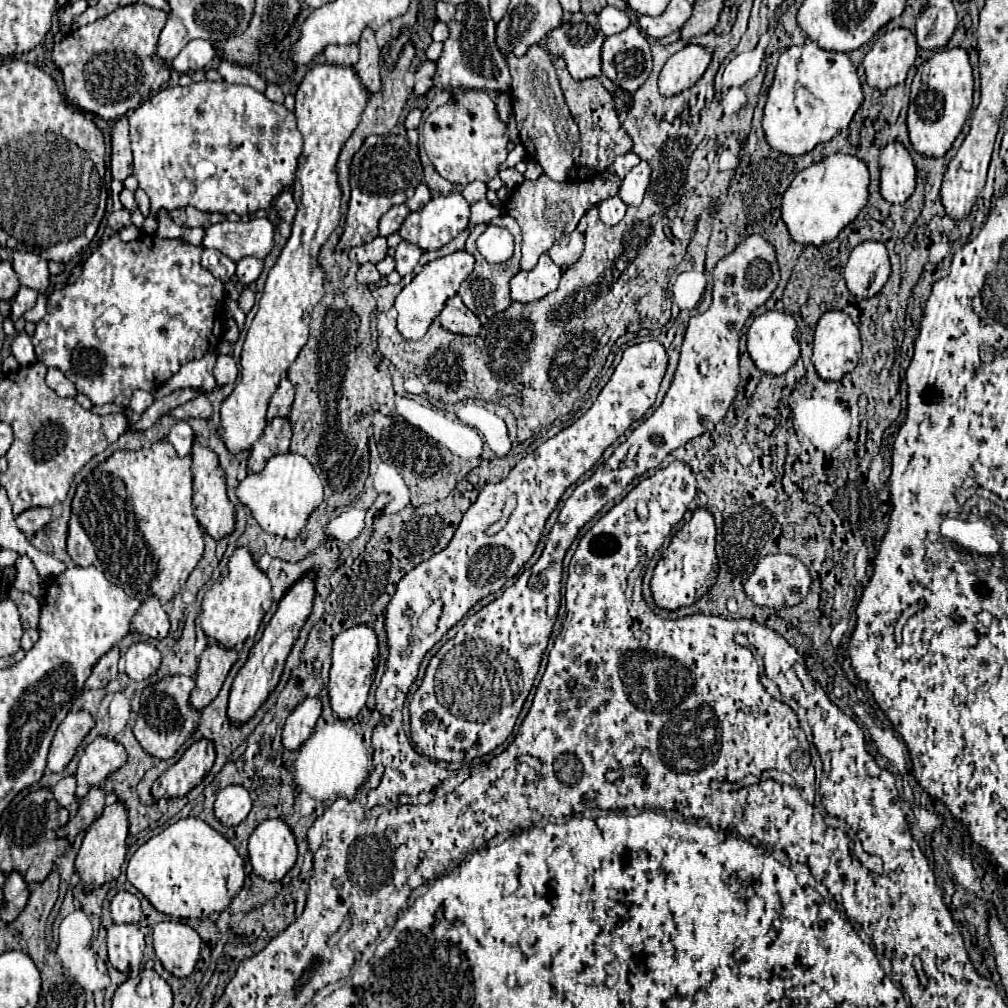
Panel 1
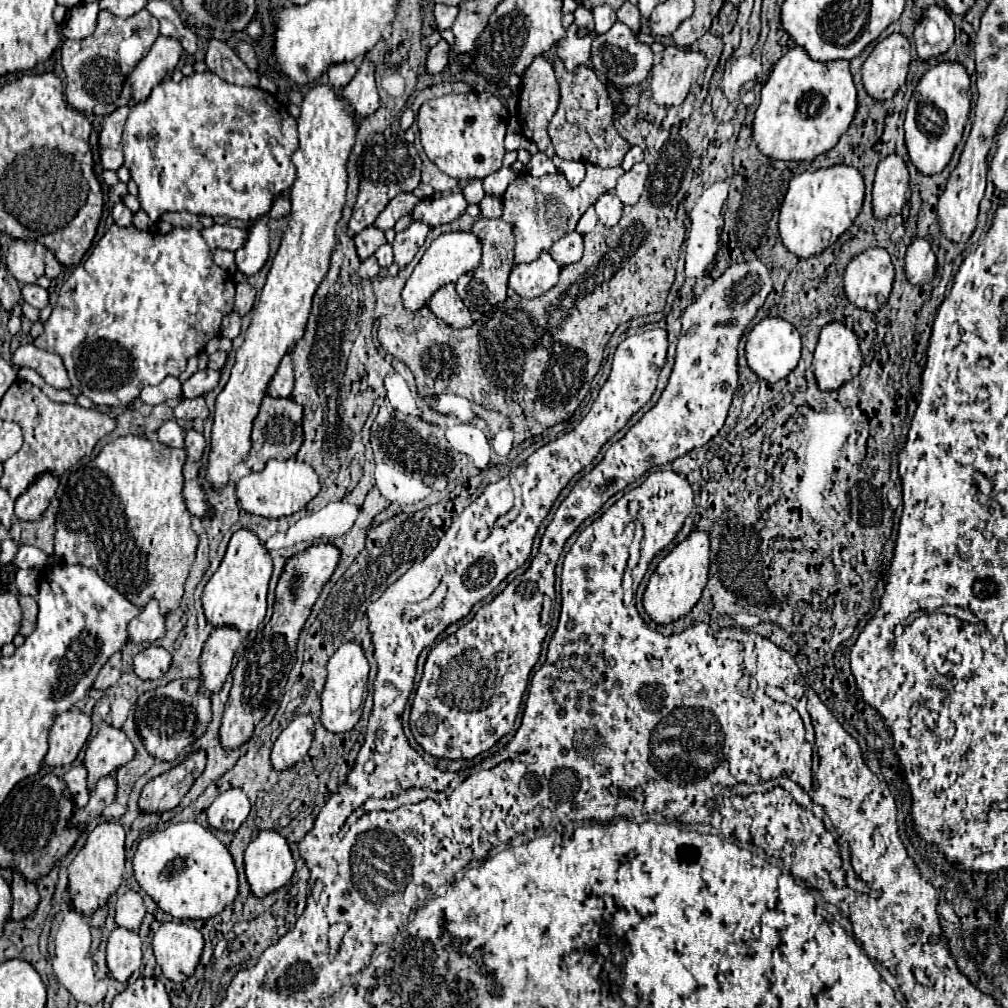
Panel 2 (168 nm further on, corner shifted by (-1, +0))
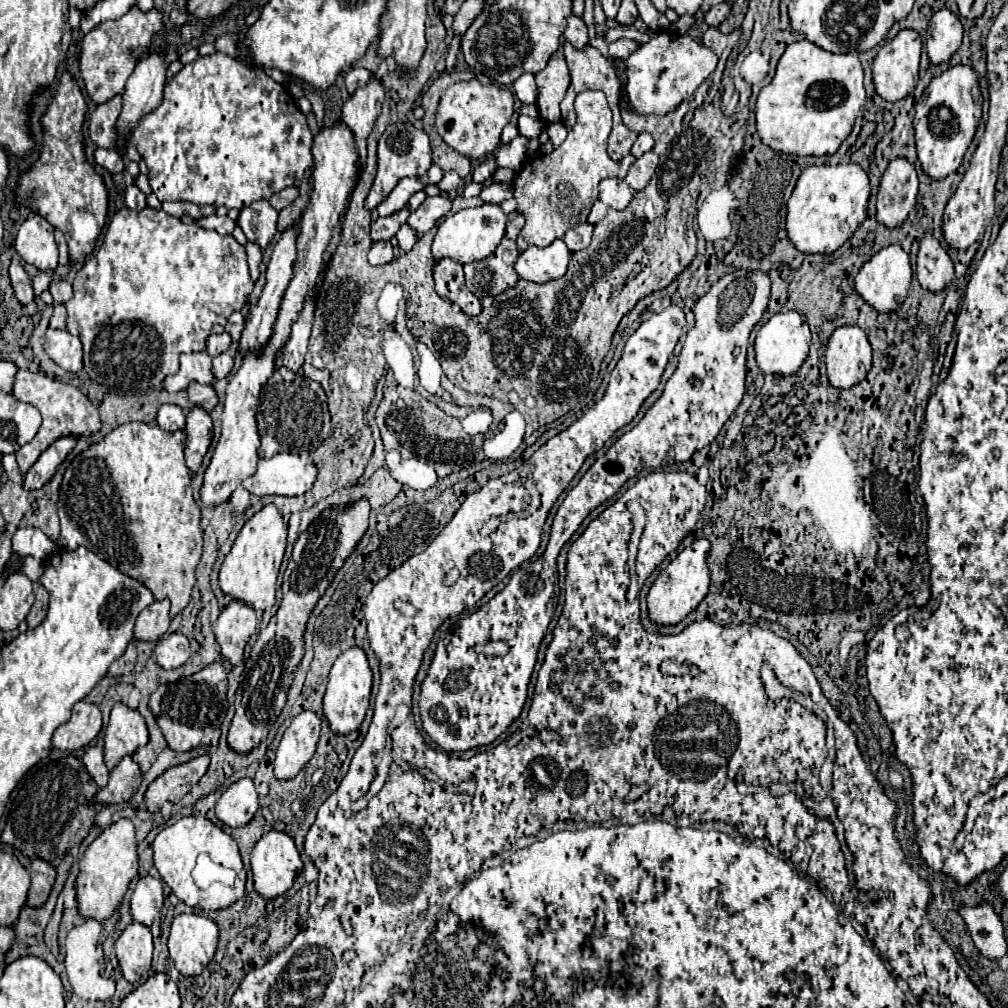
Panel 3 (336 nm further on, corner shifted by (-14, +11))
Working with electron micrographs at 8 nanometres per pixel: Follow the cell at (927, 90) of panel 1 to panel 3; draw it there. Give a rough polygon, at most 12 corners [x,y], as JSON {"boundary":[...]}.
{"boundary":[[970,66],[916,104],[916,152],[932,180],[956,172],[982,118]]}

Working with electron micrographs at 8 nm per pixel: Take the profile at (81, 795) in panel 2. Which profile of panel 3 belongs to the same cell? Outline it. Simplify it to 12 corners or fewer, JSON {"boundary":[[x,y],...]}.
{"boundary":[[100,746],[82,756],[84,766],[100,788],[108,784],[108,768]]}

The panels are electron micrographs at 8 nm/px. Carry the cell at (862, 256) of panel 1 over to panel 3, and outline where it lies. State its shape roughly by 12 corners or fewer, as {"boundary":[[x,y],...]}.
{"boundary":[[892,244],[856,276],[856,292],[882,314],[908,296],[908,254]]}

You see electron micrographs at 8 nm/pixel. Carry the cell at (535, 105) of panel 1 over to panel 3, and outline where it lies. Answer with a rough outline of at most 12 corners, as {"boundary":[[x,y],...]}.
{"boundary":[[552,56],[536,74],[536,104],[548,124],[560,120],[570,84],[566,62]]}

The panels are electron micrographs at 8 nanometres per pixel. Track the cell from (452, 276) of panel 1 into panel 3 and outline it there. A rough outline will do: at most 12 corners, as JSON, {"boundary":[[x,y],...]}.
{"boundary":[[500,204],[450,214],[432,242],[434,260],[488,258],[506,230]]}

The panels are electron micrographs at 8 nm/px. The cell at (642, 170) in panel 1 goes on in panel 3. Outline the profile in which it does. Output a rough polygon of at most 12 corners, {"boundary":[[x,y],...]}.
{"boundary":[[646,152],[630,166],[624,182],[638,192],[650,182],[658,156]]}

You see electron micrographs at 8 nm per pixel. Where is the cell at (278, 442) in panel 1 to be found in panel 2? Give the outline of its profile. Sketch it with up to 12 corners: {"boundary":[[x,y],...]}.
{"boundary":[[265,395],[245,461],[263,471],[303,443],[303,409]]}

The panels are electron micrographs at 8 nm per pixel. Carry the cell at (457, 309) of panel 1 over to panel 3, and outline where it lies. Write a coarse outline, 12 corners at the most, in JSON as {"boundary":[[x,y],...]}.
{"boundary":[[434,262],[436,292],[478,316],[480,300],[464,286],[462,264]]}

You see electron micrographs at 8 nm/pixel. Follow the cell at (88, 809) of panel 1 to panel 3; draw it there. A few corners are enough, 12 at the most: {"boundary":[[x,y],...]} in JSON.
{"boundary":[[124,756],[96,794],[98,804],[124,804],[142,772]]}

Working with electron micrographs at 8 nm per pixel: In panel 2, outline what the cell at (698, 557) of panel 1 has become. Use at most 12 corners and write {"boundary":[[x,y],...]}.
{"boundary":[[693,529],[655,569],[655,623],[689,613],[709,577],[709,533]]}

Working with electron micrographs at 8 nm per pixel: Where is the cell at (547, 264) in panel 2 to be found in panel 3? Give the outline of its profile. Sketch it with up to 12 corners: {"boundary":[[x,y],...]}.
{"boundary":[[562,240],[528,246],[516,260],[520,278],[542,284],[566,274]]}

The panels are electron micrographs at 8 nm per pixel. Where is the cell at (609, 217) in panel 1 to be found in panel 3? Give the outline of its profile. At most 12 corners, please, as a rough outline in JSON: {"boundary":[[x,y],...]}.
{"boundary":[[620,178],[600,182],[600,200],[622,210],[634,192]]}

